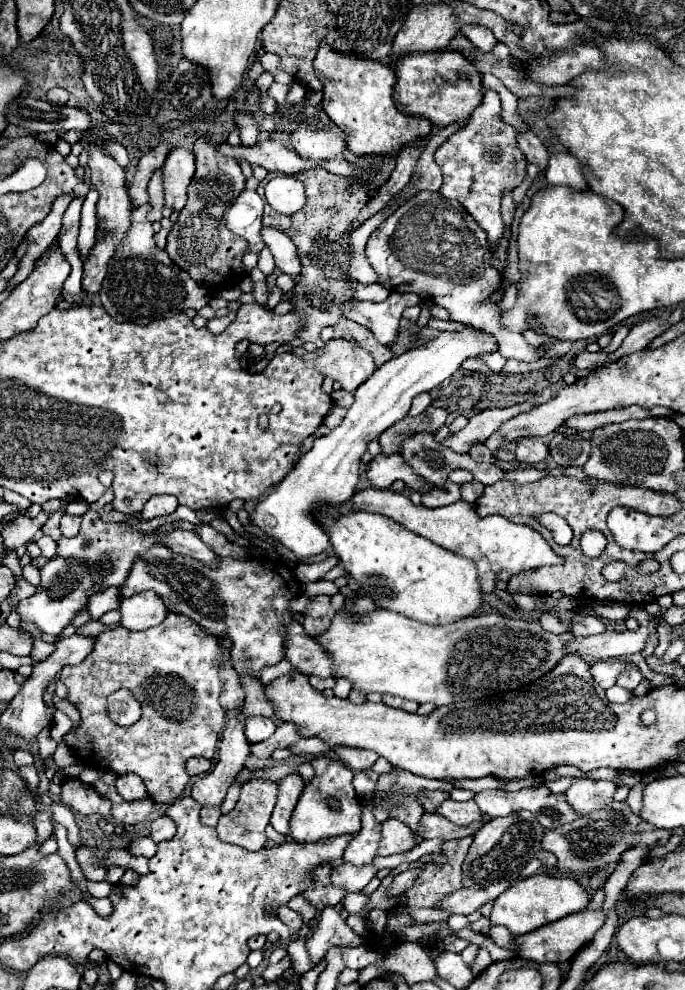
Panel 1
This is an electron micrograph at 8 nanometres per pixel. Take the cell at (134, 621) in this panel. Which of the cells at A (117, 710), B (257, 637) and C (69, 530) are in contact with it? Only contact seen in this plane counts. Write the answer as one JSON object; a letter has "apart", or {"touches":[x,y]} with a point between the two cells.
{"A":"apart","B":{"touches":[154,592]},"C":"apart"}

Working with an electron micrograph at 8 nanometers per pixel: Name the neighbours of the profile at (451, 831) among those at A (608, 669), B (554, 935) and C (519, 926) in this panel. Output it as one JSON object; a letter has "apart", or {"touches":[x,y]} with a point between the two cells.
{"A":"apart","B":"apart","C":"apart"}

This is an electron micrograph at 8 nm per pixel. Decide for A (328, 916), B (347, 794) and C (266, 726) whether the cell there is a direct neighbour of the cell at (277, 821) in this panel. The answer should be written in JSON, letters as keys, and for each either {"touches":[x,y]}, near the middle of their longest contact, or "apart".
{"A":"apart","B":{"touches":[293,809]},"C":"apart"}

